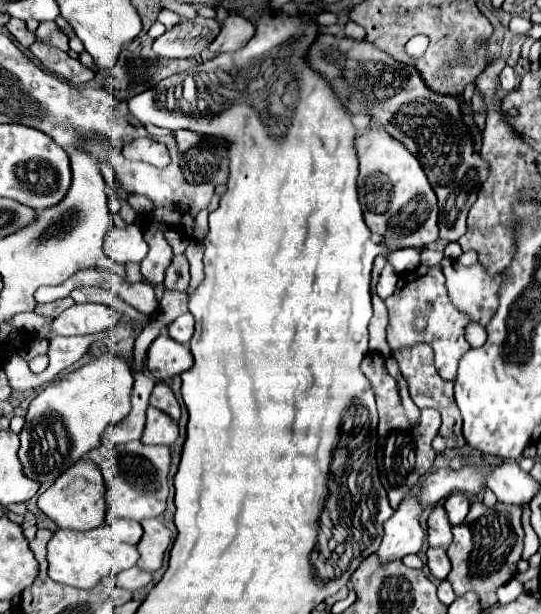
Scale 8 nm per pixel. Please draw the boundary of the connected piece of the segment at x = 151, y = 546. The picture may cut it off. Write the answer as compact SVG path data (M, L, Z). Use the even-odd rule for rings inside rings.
M147 518L141 522L141 526L145 534L137 546L141 554L137 566L143 568L145 572L155 572L161 568L165 550L171 544L171 532L161 518Z

